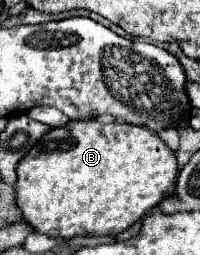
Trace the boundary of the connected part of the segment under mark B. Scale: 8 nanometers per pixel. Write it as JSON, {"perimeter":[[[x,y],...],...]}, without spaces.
{"perimeter":[[[96,118],[76,122],[70,120],[62,128],[52,128],[40,138],[40,142],[20,160],[16,168],[16,198],[22,208],[24,220],[38,232],[50,238],[72,236],[116,236],[134,222],[138,222],[146,210],[158,206],[162,198],[168,198],[176,190],[178,162],[176,152],[170,150],[156,132],[146,126],[134,126],[128,122],[100,122]]]}

